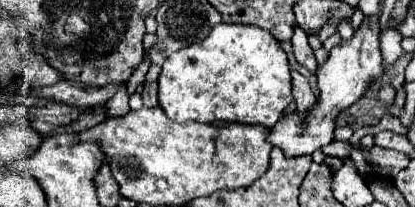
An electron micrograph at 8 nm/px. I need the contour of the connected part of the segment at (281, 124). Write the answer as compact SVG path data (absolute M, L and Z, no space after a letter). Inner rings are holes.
M364 18L360 30L354 34L350 42L342 42L330 50L330 58L318 66L318 88L320 88L320 98L316 106L308 112L308 126L302 128L302 114L294 112L288 116L282 116L276 126L270 130L268 140L272 146L278 146L284 150L286 156L302 156L302 154L312 154L316 148L326 146L328 142L334 140L334 118L340 110L348 108L354 104L366 90L368 84L378 80L382 76L382 56L380 56L380 46L378 46L378 18Z

